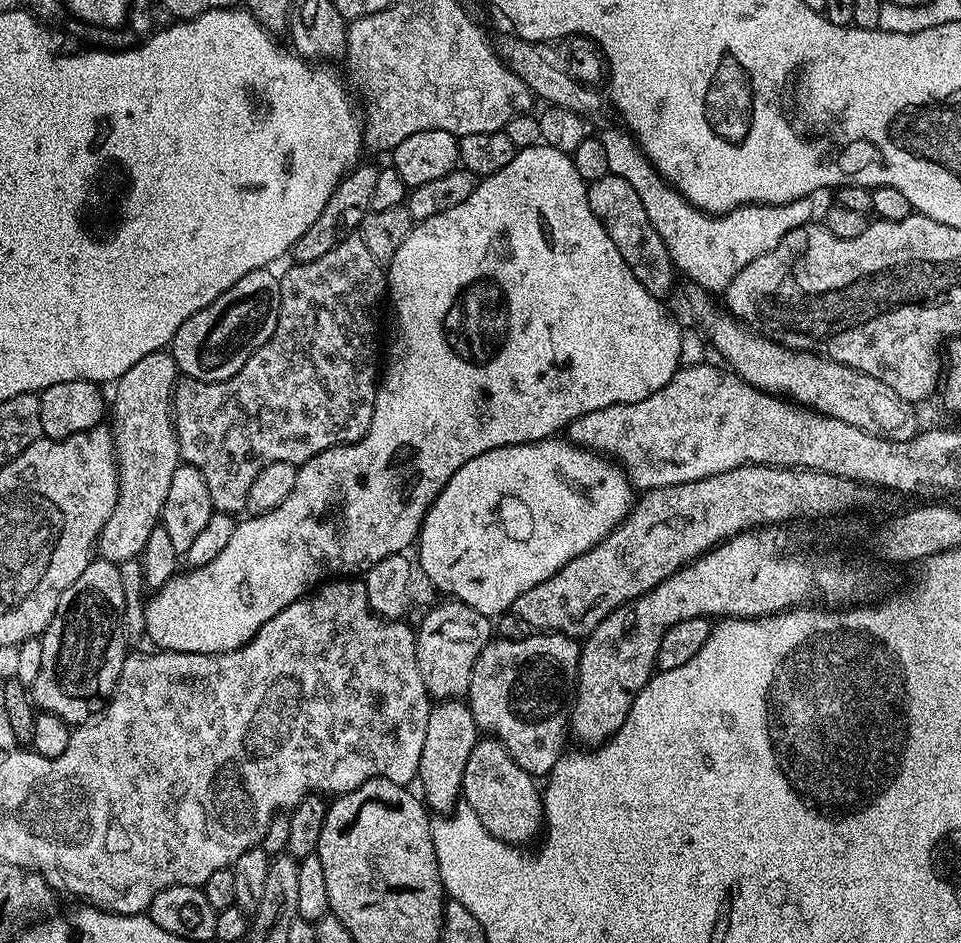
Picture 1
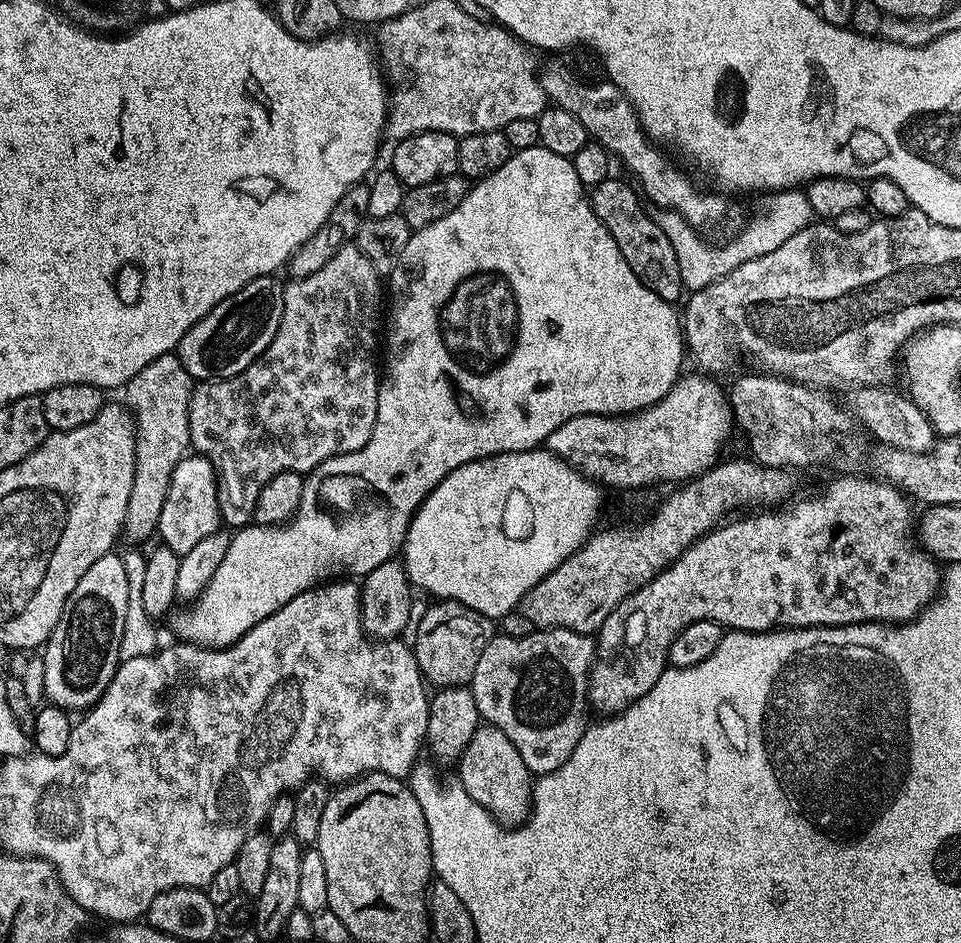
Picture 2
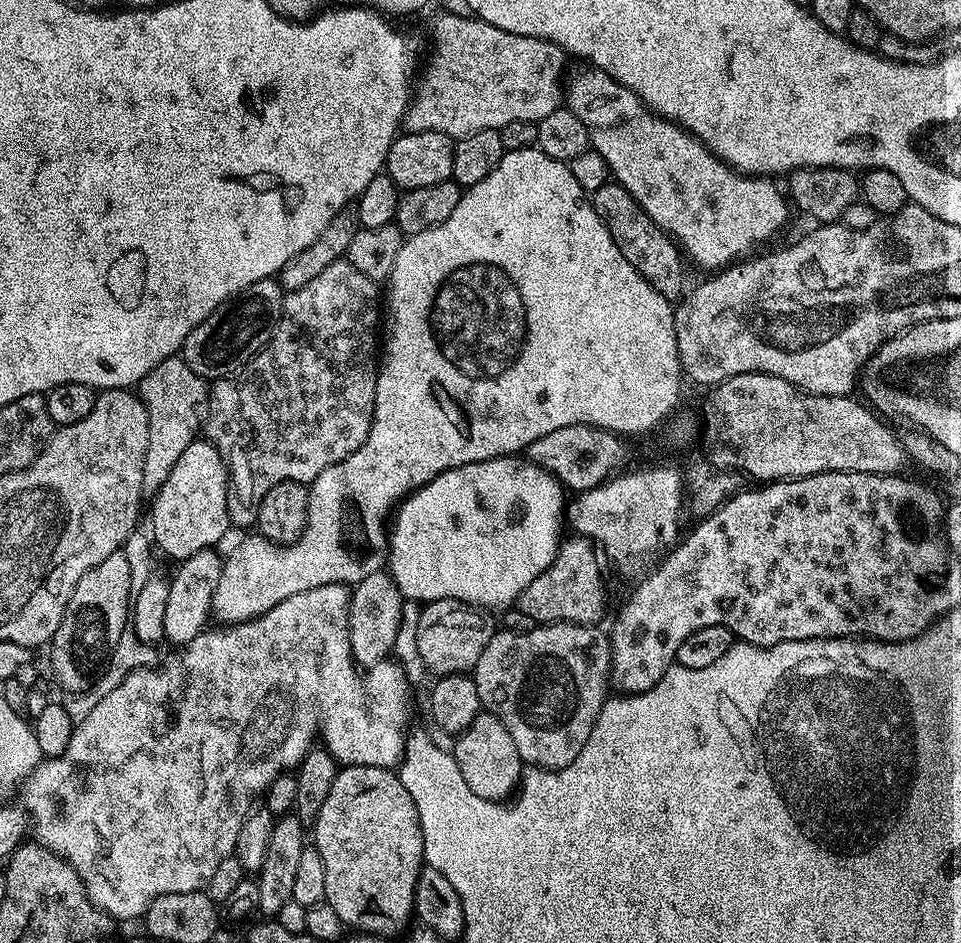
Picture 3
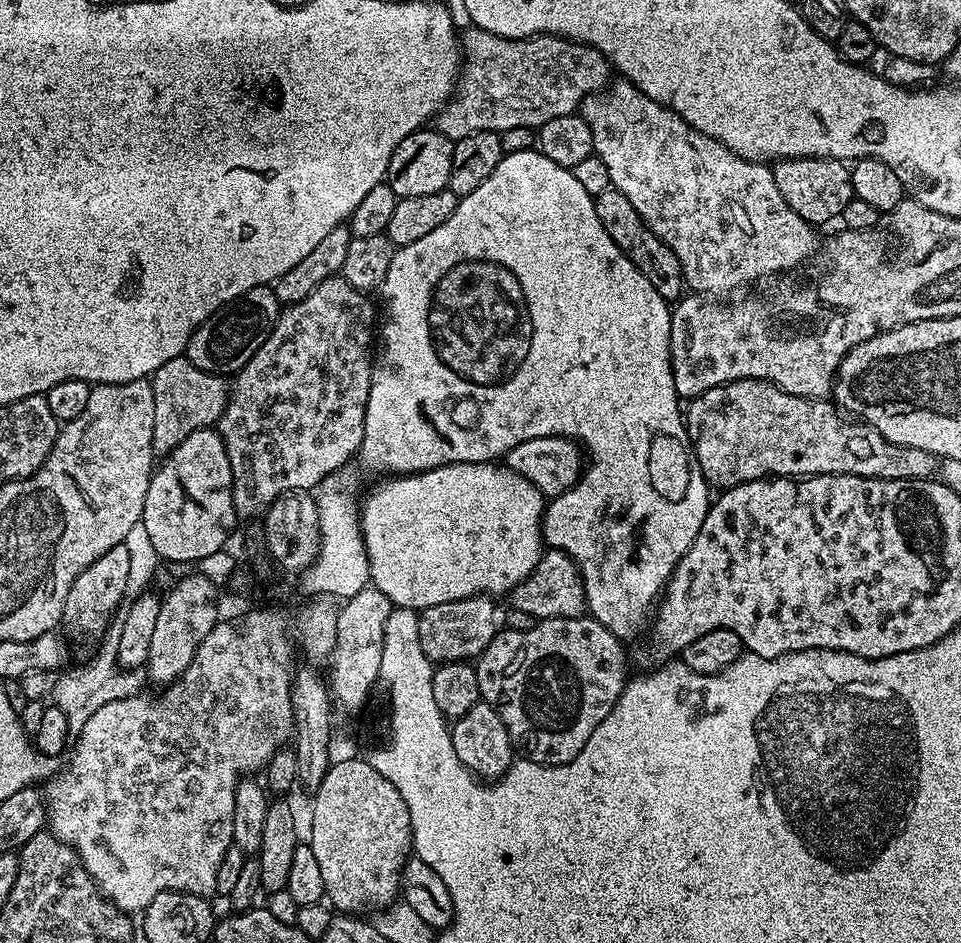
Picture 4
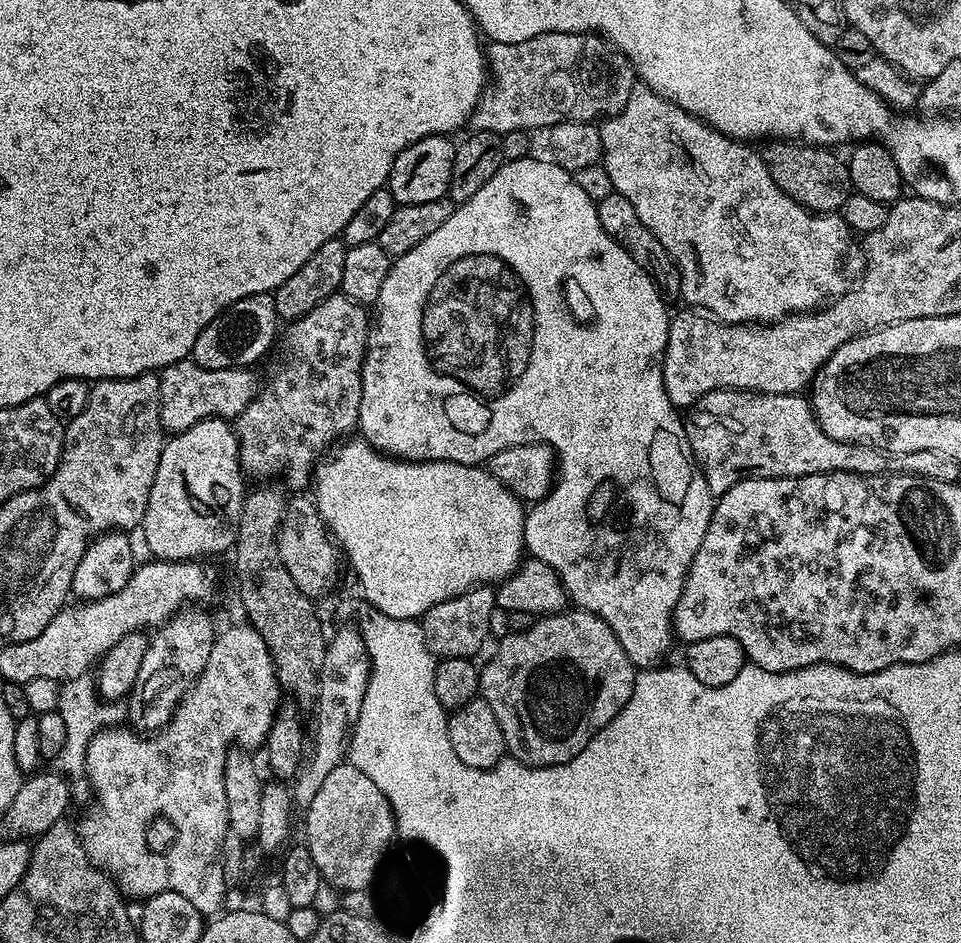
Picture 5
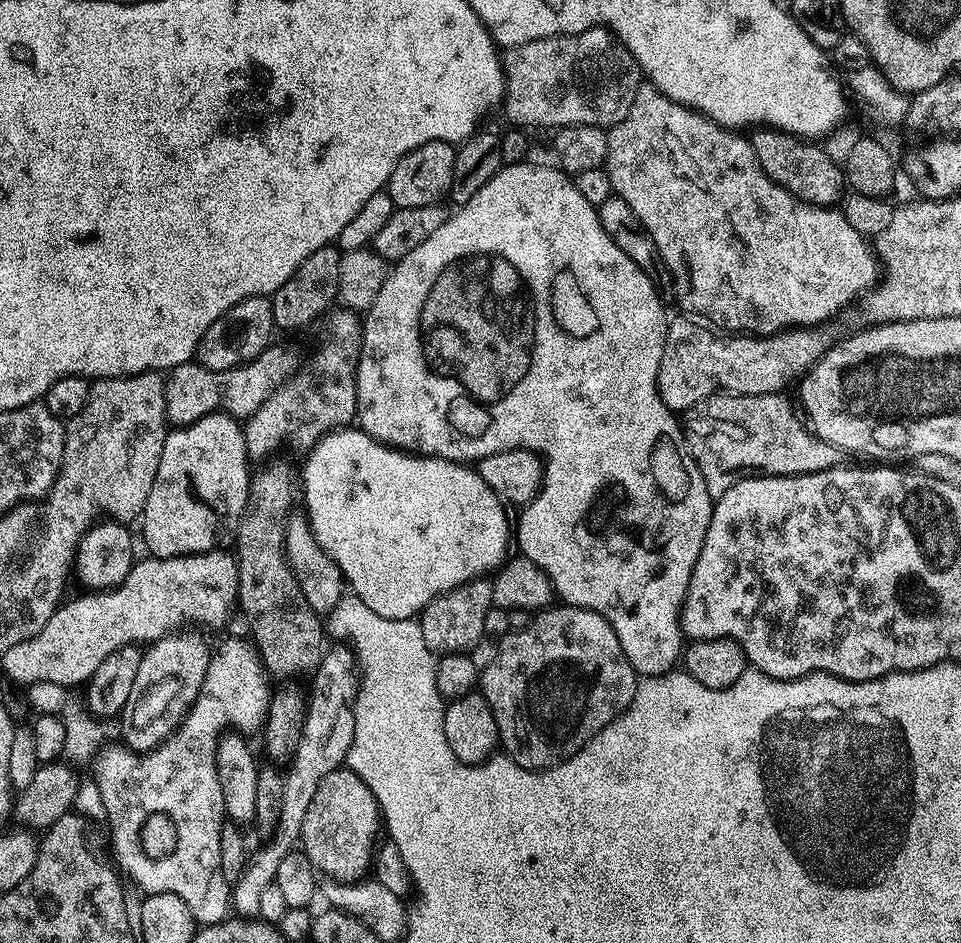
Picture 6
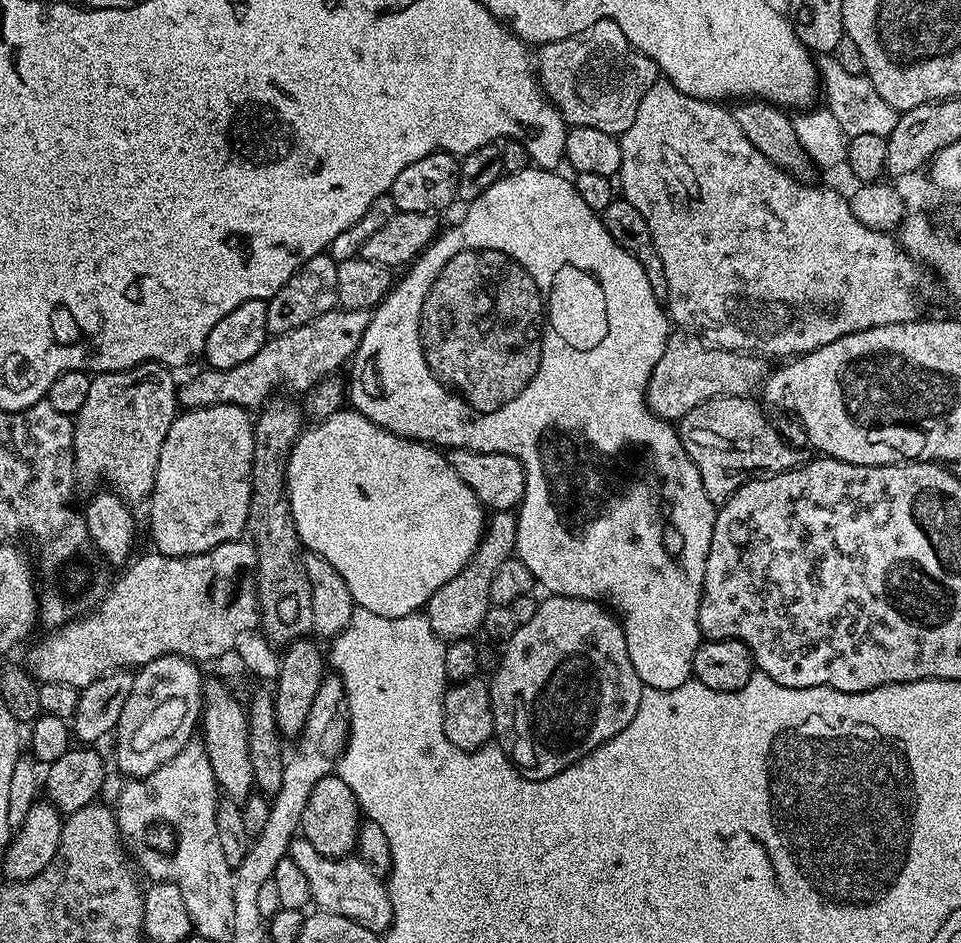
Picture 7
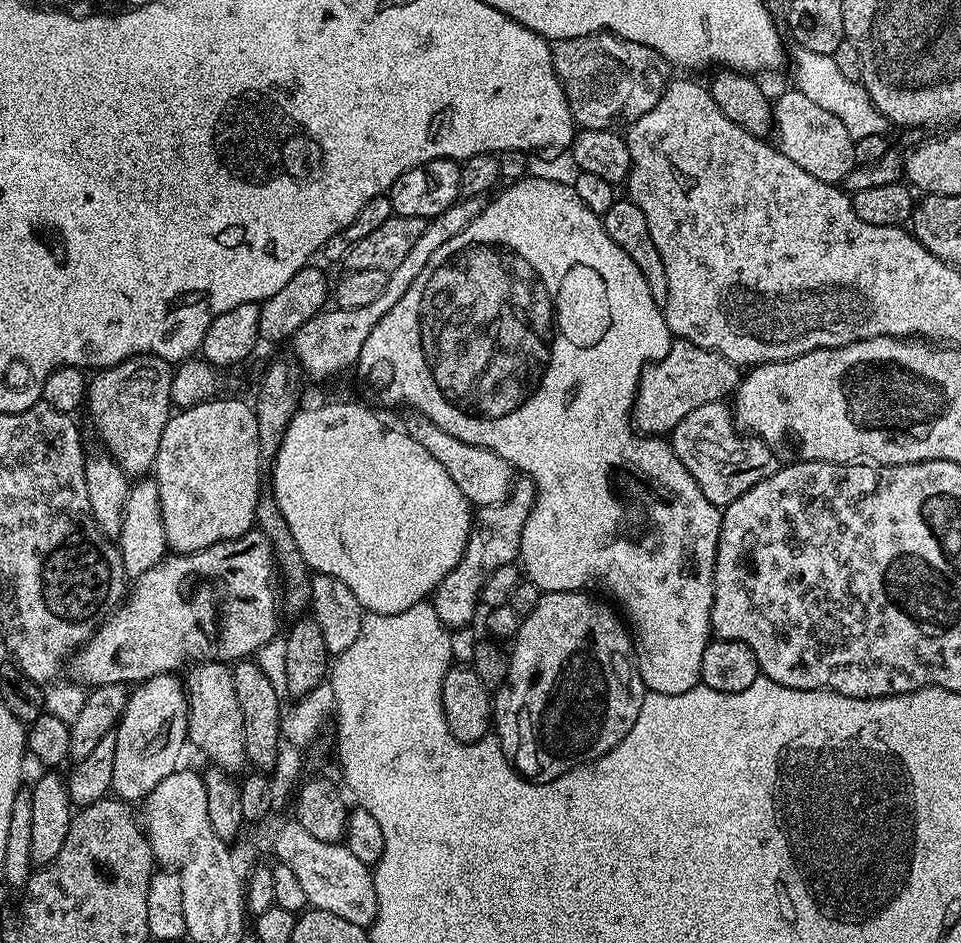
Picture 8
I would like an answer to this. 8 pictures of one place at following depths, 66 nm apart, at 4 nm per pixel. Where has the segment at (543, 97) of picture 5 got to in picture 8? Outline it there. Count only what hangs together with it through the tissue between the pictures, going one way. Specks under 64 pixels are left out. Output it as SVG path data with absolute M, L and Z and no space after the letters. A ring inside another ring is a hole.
M606 31L559 41L554 48L554 63L572 119L581 129L612 128L627 108L629 117L641 116L656 105L670 81L670 65L662 54Z

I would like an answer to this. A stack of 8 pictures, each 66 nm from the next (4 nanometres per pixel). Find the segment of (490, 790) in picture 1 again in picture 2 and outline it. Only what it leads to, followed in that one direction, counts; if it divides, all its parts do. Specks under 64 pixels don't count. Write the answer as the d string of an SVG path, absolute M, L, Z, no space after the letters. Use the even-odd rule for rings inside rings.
M484 722L474 730L474 738L470 738L466 750L461 754L458 767L460 767L458 783L464 787L466 794L470 794L470 798L474 798L474 802L478 802L478 806L486 809L498 823L515 826L523 824L527 820L529 812L532 811L534 776L528 771L526 762L522 762L522 754L518 754L518 750L514 750L514 742L510 742L510 738L506 738L506 734L502 734L502 730L498 730L498 726Z

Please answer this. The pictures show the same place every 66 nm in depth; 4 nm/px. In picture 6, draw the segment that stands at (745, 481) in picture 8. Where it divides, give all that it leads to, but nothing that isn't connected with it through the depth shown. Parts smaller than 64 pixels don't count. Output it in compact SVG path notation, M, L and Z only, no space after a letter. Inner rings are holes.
M771 392L765 396L737 396L735 394L717 394L707 396L682 416L684 441L688 444L688 453L698 466L706 482L706 490L712 497L726 494L732 484L746 480L750 476L801 476L811 472L821 472L835 468L841 463L840 449L820 440L802 423L797 409L787 400L787 395Z

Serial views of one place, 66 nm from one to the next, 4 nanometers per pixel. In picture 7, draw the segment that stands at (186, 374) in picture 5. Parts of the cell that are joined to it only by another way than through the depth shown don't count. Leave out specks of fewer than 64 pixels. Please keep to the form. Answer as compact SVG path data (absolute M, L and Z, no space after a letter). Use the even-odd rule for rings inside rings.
M369 309L333 310L322 314L304 326L289 330L284 334L271 337L267 344L254 354L254 358L246 358L242 366L234 366L230 370L218 370L205 367L204 372L192 376L181 383L178 388L178 404L181 409L209 408L219 404L233 404L245 410L259 409L277 390L285 384L293 393L315 389L316 385L329 379L338 368L347 365L356 355L358 346L362 342L362 334L366 334L366 326L370 326L372 312Z

